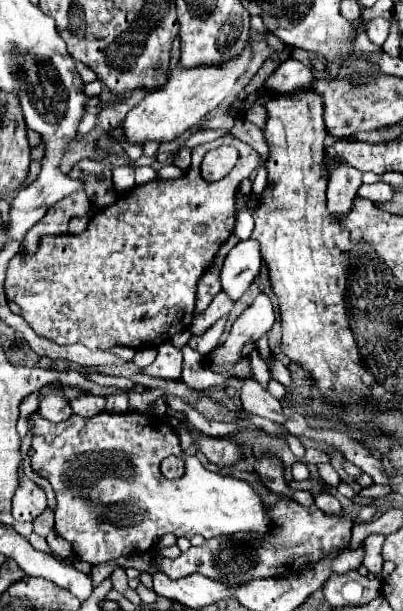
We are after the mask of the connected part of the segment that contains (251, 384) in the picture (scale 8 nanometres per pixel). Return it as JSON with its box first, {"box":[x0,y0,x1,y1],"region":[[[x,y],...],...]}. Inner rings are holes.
{"box":[241,379,285,423],"region":[[[243,379],[241,385],[243,385],[241,401],[247,413],[253,413],[253,415],[277,421],[277,423],[285,419],[281,411],[281,403],[275,397],[271,397],[255,379]]]}

